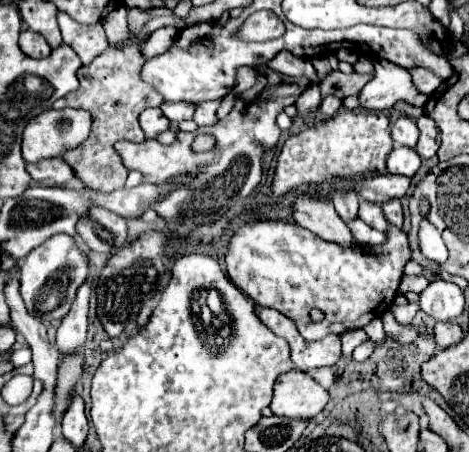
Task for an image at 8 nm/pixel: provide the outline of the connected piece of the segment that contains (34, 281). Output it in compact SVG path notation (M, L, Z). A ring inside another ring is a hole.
M55 234L33 252L27 254L23 264L19 266L19 282L21 296L29 314L41 320L61 320L71 310L71 304L77 296L79 286L87 280L89 264L87 254L77 246L75 238L69 234Z

